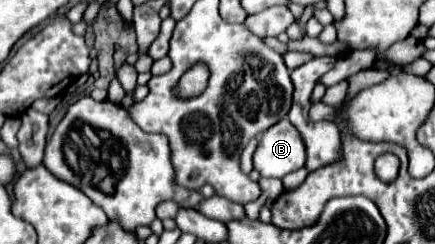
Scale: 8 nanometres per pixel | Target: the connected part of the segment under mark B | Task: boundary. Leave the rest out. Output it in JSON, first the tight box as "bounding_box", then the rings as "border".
{"bounding_box":[254,117,306,177],"border":[[[288,117],[266,129],[254,151],[254,167],[262,177],[284,177],[306,163],[306,147],[300,131],[292,127]]]}

